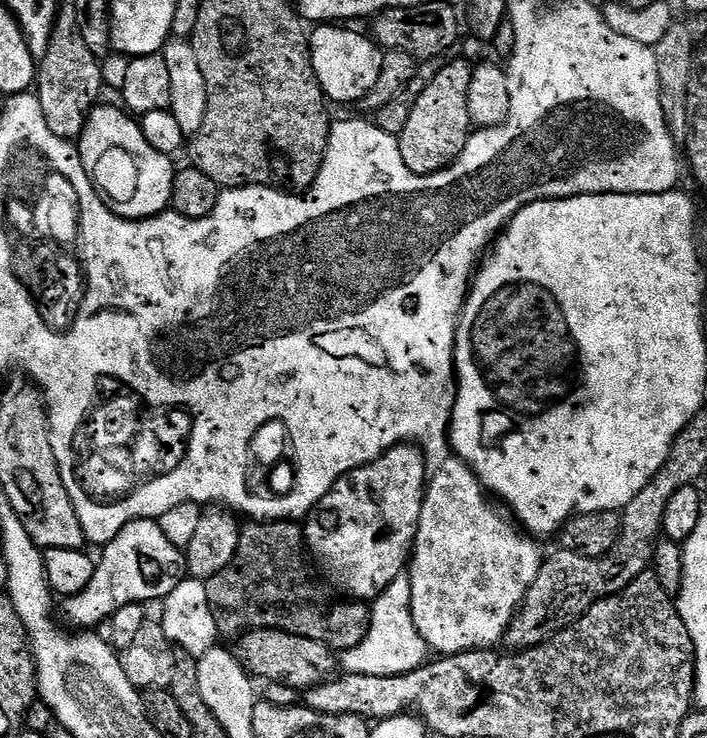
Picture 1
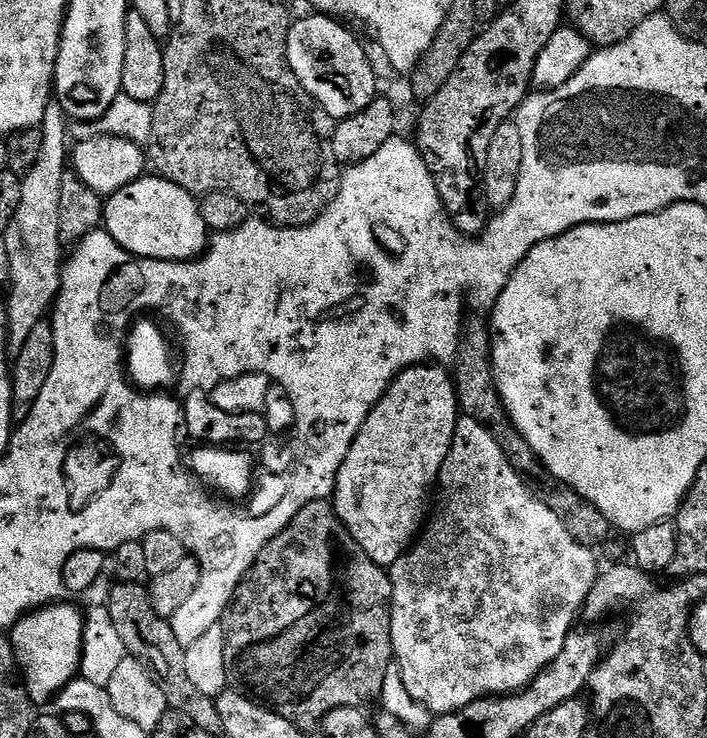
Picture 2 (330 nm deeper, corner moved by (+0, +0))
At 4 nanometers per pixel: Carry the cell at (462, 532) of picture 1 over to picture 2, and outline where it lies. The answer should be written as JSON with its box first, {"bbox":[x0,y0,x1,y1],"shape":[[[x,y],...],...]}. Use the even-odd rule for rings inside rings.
{"bbox":[390,415,598,714],"shape":[[[461,415],[456,421],[454,438],[450,450],[446,454],[446,462],[440,471],[438,492],[440,501],[436,504],[436,513],[431,513],[426,527],[421,531],[412,547],[404,553],[390,569],[392,578],[392,654],[395,667],[400,669],[402,682],[406,690],[410,690],[410,698],[417,700],[422,706],[429,708],[434,714],[456,712],[465,708],[470,702],[483,700],[486,696],[499,696],[509,692],[519,692],[527,688],[532,680],[551,660],[562,654],[562,646],[566,638],[574,630],[578,617],[583,613],[584,603],[594,586],[598,575],[596,568],[596,552],[585,544],[579,544],[562,526],[558,514],[550,510],[532,493],[514,466],[502,454],[502,446],[492,437],[487,428],[483,428],[474,418]]]}

